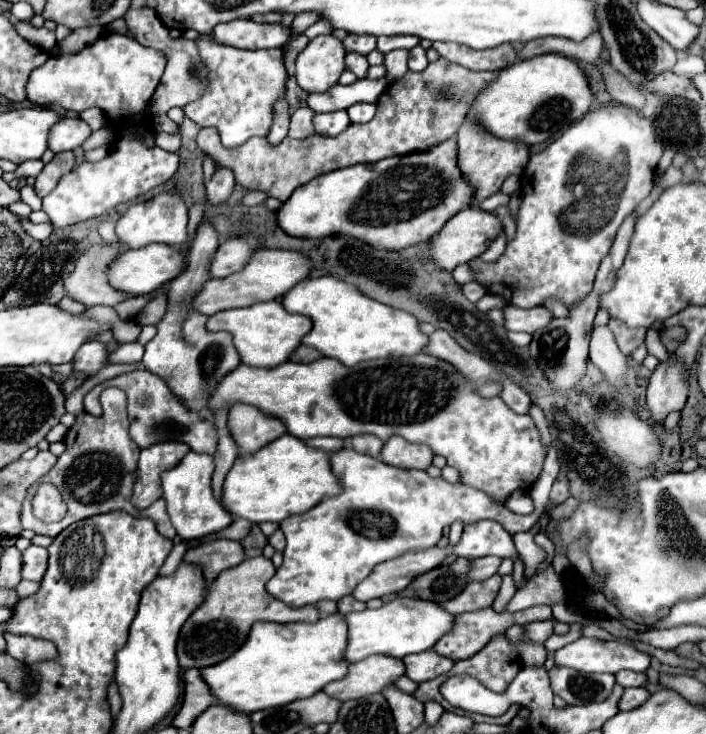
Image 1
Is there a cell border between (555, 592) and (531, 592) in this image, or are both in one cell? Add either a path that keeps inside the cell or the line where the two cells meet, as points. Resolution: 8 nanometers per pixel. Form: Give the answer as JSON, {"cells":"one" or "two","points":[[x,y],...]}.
{"cells":"one","points":[[543,591]]}

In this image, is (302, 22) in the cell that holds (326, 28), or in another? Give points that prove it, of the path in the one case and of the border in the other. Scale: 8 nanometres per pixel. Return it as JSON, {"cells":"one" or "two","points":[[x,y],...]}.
{"cells":"two","points":[[304,35],[305,31],[320,19]]}

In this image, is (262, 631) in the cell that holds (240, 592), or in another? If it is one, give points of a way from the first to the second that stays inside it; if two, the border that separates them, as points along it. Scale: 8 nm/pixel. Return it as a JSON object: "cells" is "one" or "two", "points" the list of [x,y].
{"cells":"two","points":[[202,669],[219,664],[219,662],[235,654],[247,641],[251,628],[257,622],[317,622],[320,617]]}

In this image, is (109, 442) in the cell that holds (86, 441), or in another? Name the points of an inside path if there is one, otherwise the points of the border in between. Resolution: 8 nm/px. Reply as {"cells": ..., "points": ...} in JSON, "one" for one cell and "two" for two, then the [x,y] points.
{"cells":"one","points":[[97,443]]}

